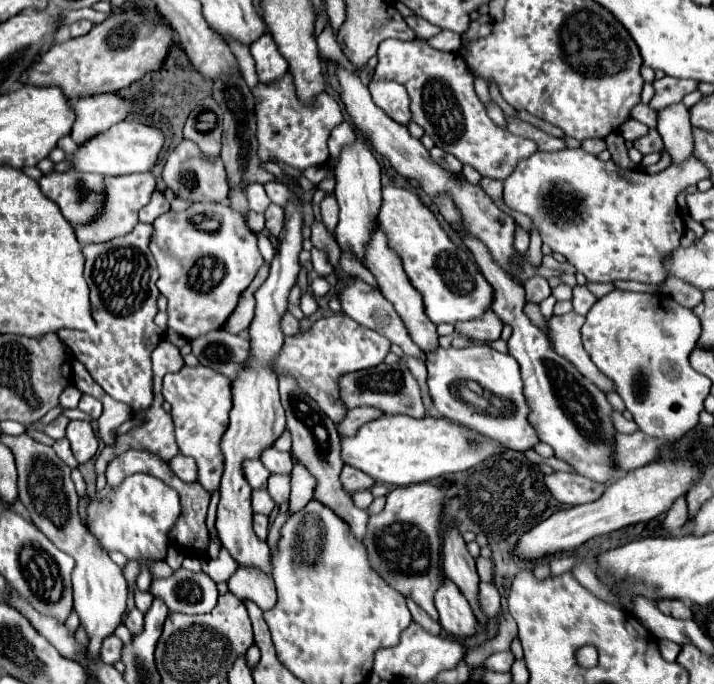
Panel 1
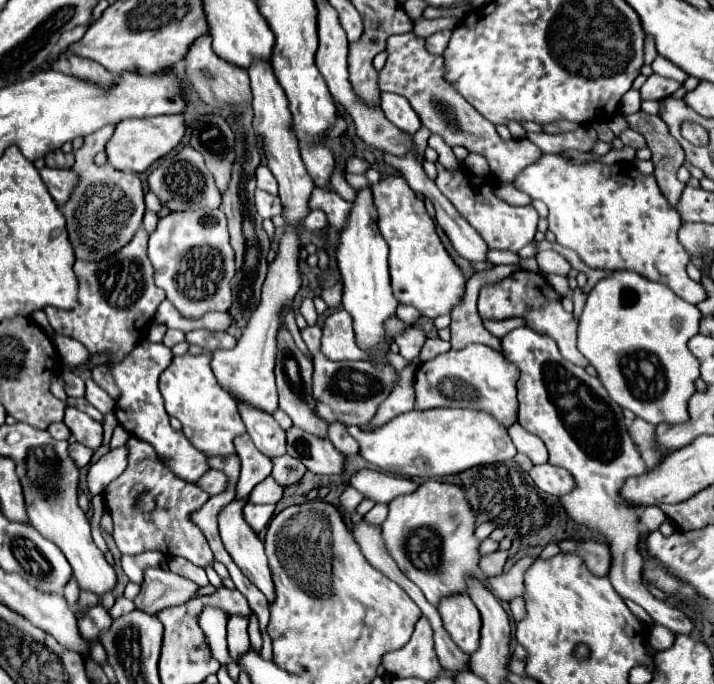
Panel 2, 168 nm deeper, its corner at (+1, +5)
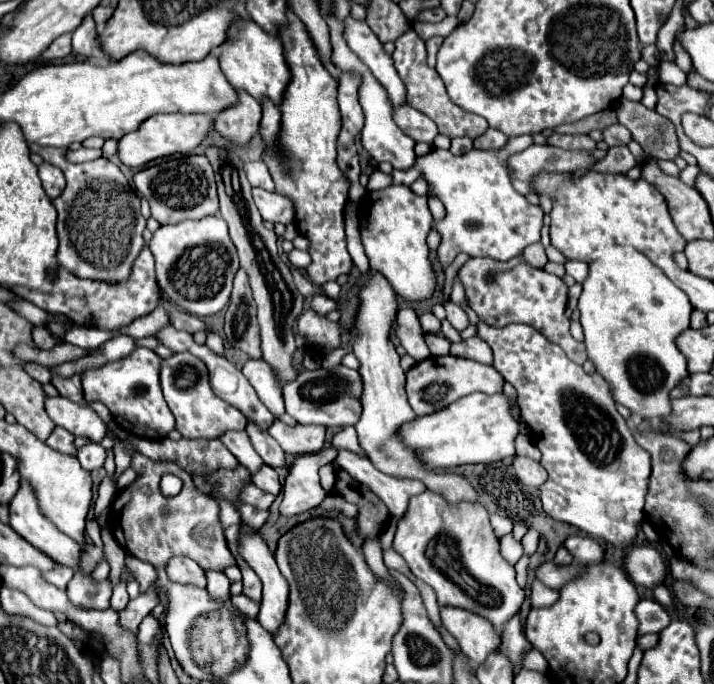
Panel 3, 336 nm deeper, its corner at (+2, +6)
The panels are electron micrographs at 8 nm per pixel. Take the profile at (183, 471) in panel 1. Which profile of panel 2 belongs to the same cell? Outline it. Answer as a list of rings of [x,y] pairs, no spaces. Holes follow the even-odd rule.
[[[209,468],[207,474],[203,474],[203,478],[199,478],[199,482],[195,482],[195,486],[199,486],[201,490],[207,490],[211,496],[219,494],[227,484],[227,478],[221,470],[213,470]]]

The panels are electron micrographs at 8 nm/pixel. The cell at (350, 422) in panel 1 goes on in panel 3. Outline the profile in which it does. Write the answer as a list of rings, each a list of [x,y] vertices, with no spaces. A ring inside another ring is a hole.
[[[336,447],[322,449],[322,453],[308,453],[306,457],[300,457],[292,461],[288,475],[282,485],[282,503],[280,503],[280,513],[284,517],[294,517],[302,511],[308,511],[312,507],[318,507],[326,491],[320,485],[318,469],[326,463],[332,463],[336,457]]]

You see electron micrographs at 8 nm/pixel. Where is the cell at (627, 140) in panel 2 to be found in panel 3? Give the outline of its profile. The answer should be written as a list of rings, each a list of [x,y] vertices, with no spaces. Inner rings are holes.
[[[614,123],[612,127],[606,127],[606,129],[602,131],[602,139],[604,139],[610,147],[614,147],[614,145],[628,145],[628,143],[632,141],[632,135],[630,135],[630,131],[628,131],[624,125]]]

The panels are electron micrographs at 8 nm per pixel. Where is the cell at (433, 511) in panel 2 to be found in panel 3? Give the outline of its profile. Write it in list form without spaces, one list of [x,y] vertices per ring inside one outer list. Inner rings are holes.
[[[424,491],[410,499],[406,515],[398,521],[392,547],[406,559],[412,573],[434,589],[440,607],[468,609],[488,619],[496,631],[524,601],[524,589],[516,583],[514,565],[500,555],[498,537],[482,505],[462,503],[450,507],[442,497]]]

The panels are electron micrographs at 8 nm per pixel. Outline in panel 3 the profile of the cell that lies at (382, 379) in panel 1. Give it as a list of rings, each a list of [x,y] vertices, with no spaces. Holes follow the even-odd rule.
[[[338,365],[334,369],[316,369],[316,371],[300,371],[296,381],[284,385],[284,401],[286,413],[294,417],[302,425],[324,425],[324,427],[346,427],[354,425],[362,413],[362,379],[360,373]]]

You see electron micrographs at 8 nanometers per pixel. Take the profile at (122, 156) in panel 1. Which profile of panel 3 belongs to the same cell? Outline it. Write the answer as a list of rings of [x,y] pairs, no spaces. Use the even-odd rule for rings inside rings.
[[[184,113],[152,115],[136,131],[130,131],[120,139],[118,145],[120,161],[128,167],[140,167],[156,157],[166,157],[172,153],[192,153],[206,139],[212,125],[214,115],[184,115]]]

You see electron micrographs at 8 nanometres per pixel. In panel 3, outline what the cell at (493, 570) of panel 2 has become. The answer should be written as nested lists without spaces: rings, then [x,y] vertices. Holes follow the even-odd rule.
[[[524,555],[518,563],[516,563],[516,573],[518,573],[518,585],[520,587],[526,587],[526,581],[528,581],[528,563],[530,563],[530,557]]]

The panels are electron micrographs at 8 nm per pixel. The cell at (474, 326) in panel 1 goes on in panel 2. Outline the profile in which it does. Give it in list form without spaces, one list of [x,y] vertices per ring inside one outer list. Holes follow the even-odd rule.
[[[517,270],[497,284],[483,286],[479,292],[479,302],[477,302],[479,316],[483,320],[505,320],[505,318],[515,318],[515,316],[525,318],[525,324],[529,328],[533,328],[539,334],[551,336],[567,360],[571,360],[583,368],[589,366],[587,358],[583,358],[583,354],[577,350],[577,326],[579,326],[577,320],[579,318],[575,318],[573,312],[563,310],[559,294],[551,288],[551,284],[545,278],[541,282],[541,278],[543,276],[539,276],[539,274]]]

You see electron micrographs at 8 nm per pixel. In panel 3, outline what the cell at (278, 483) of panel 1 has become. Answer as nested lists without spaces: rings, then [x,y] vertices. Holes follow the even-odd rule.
[[[248,419],[248,425],[246,425],[246,433],[256,449],[256,453],[262,457],[262,461],[270,467],[282,467],[286,463],[286,457],[280,449],[280,445],[262,429],[258,429],[258,425],[254,425],[250,419]]]

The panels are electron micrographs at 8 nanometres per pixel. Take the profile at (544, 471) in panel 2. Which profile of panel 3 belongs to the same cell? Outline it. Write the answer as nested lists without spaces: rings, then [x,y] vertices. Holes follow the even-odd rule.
[[[514,455],[512,457],[512,467],[516,471],[516,477],[528,487],[540,487],[546,481],[546,477],[548,477],[544,467],[538,461],[530,459],[530,457]]]

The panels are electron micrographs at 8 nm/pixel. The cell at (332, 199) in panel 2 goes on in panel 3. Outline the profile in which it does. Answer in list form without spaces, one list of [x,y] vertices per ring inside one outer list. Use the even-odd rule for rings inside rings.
[[[256,187],[252,189],[252,197],[264,221],[282,223],[282,225],[288,225],[290,221],[294,221],[294,205],[284,195],[270,193],[266,189]]]

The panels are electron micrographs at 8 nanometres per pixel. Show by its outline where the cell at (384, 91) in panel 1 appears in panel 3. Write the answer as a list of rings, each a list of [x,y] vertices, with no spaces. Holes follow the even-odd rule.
[[[410,105],[396,107],[394,119],[396,119],[398,127],[404,129],[404,133],[406,133],[408,137],[412,137],[414,141],[424,141],[424,143],[432,145],[434,137],[438,135],[436,123],[434,123],[432,119],[428,119],[426,115],[422,115],[420,111],[412,109]]]

